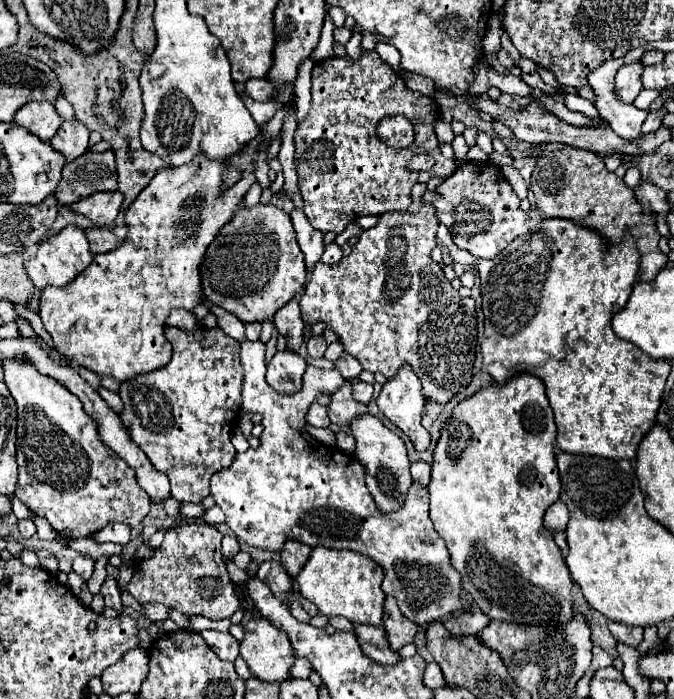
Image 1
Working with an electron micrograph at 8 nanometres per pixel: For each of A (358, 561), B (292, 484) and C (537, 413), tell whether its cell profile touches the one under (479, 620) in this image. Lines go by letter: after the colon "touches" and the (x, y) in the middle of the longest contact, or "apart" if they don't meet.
A: apart
B: touches (451, 615)
C: touches (482, 611)

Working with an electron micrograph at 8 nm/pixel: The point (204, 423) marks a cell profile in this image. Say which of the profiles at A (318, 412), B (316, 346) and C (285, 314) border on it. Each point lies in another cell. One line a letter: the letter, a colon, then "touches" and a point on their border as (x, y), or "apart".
A: apart
B: apart
C: apart

